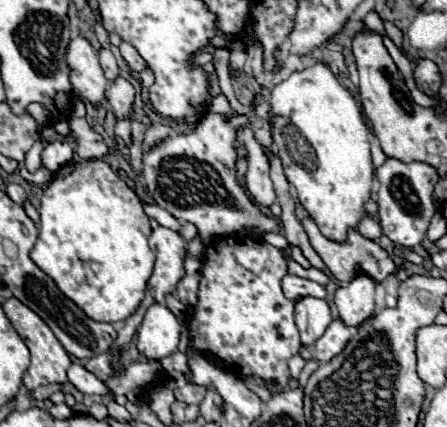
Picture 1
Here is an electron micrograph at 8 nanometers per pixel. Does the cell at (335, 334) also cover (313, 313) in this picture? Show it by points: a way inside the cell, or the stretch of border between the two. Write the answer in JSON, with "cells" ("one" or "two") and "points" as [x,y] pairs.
{"cells":"two","points":[[301,345],[309,346],[313,344],[324,334],[326,328],[328,328],[333,320]]}

